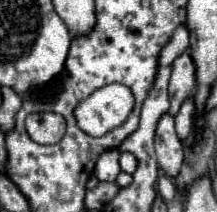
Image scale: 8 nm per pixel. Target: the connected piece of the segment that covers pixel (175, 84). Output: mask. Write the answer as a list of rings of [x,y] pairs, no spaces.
[[[188,53],[180,55],[172,65],[172,77],[170,77],[170,115],[176,117],[180,105],[194,93],[196,89],[196,69]]]

